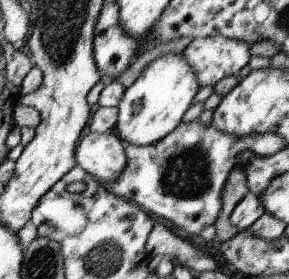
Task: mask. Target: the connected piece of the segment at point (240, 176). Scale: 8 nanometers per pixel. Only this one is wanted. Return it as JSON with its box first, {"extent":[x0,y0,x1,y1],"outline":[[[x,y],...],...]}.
{"extent":[213,166,249,244],"outline":[[[237,166],[231,168],[231,174],[225,180],[225,186],[221,190],[221,210],[219,216],[213,222],[215,228],[215,236],[217,240],[223,244],[225,240],[231,240],[239,230],[231,224],[229,216],[233,212],[233,208],[243,200],[243,196],[249,192],[249,184],[245,178],[245,172],[239,170]]]}

